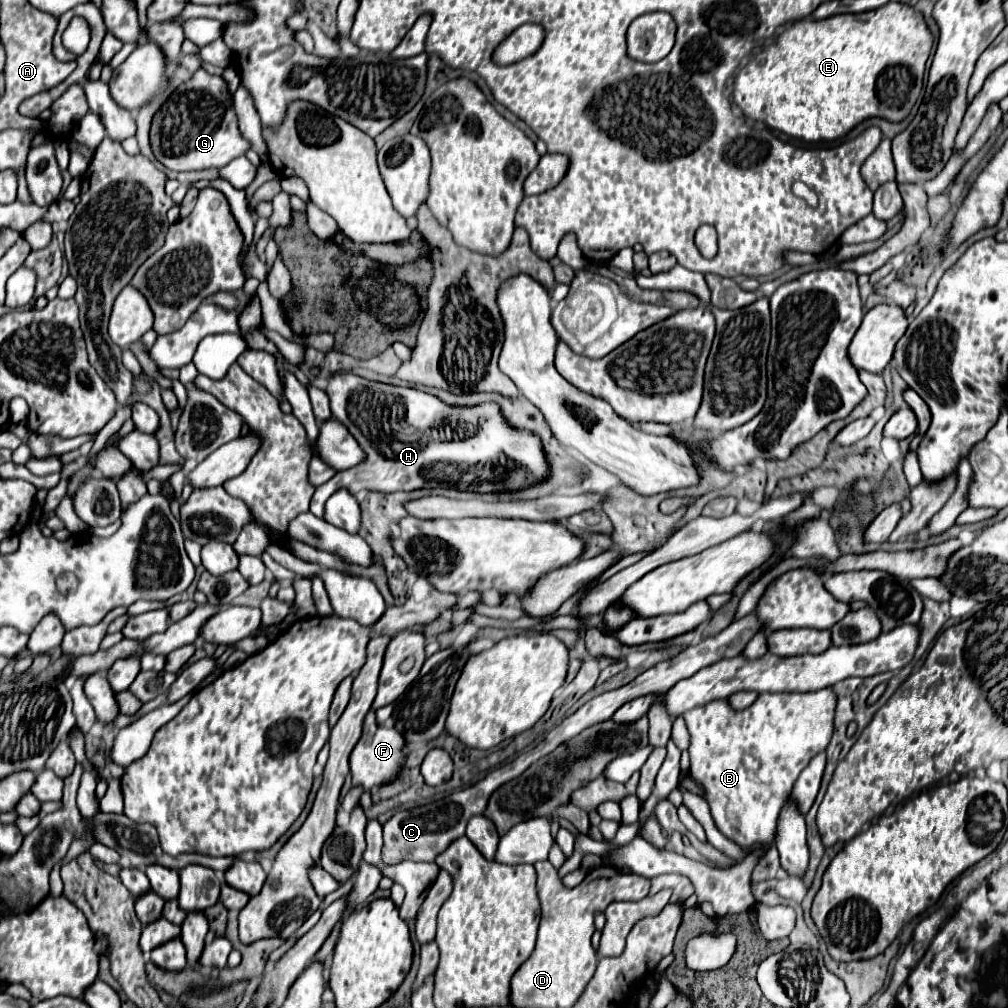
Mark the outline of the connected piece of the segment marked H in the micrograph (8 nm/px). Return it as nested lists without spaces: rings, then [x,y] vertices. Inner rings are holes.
[[[336,373],[336,375],[332,375],[328,379],[328,385],[326,385],[324,391],[330,397],[330,409],[332,409],[332,413],[336,413],[336,419],[346,425],[346,429],[356,437],[356,441],[364,447],[364,451],[368,455],[366,461],[360,467],[356,467],[356,493],[360,489],[392,493],[392,491],[414,491],[414,489],[434,489],[434,487],[454,487],[454,489],[472,491],[472,493],[516,493],[516,491],[522,491],[522,489],[526,489],[526,487],[530,487],[534,483],[546,481],[550,477],[550,463],[546,459],[546,451],[542,447],[540,437],[534,431],[518,429],[518,427],[508,425],[508,421],[504,419],[504,415],[500,413],[496,403],[484,401],[484,403],[474,405],[474,407],[452,407],[452,405],[446,405],[444,401],[440,401],[436,395],[430,395],[426,391],[418,391],[418,389],[412,389],[412,387],[396,387],[396,385],[380,383],[380,381],[370,381],[370,379],[358,377],[354,373]],[[444,421],[454,425],[450,429],[450,437],[444,435]]]

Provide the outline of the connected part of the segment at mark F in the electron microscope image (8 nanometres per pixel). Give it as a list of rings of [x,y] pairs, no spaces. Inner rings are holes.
[[[370,711],[366,715],[364,721],[364,733],[360,737],[360,741],[356,743],[352,755],[350,755],[350,775],[352,775],[352,785],[364,787],[364,793],[370,793],[374,787],[380,787],[384,783],[394,781],[400,771],[402,771],[402,763],[404,763],[404,747],[406,741],[404,737],[396,731],[396,729],[386,729],[384,725],[376,723],[374,711]]]

